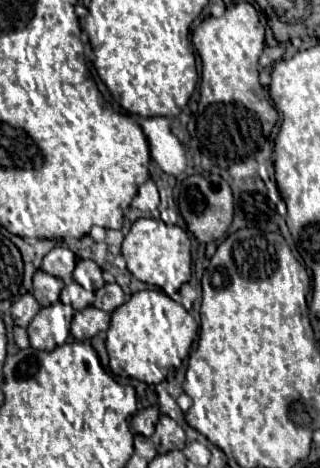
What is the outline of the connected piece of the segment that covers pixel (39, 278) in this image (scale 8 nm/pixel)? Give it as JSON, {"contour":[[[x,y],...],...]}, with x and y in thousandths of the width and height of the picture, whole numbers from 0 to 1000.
{"contour":[[[116,579],[103,592],[103,630],[128,656],[153,656],[184,643],[184,626],[203,613],[203,605],[166,588],[147,588],[141,579]]]}

